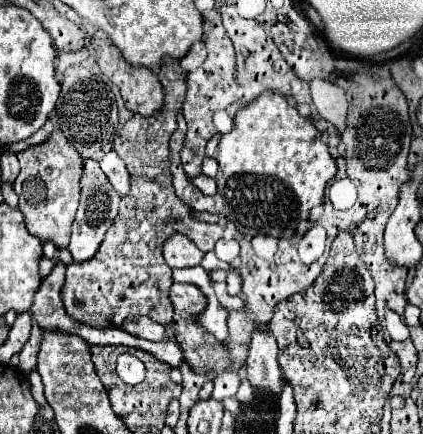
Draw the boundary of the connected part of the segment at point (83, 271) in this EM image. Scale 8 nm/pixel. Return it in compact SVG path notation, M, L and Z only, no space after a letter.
M165 57L161 67L159 67L159 81L165 89L165 107L159 109L153 117L141 117L141 115L133 115L125 127L117 133L115 141L113 141L113 149L119 153L119 157L125 161L129 175L131 175L131 191L127 197L121 199L119 203L119 213L113 219L111 227L105 233L105 239L97 251L97 255L85 263L71 263L67 267L67 277L65 277L65 285L61 291L61 299L65 303L67 315L71 315L75 321L91 325L91 327L115 327L119 325L123 319L127 317L135 317L135 315L147 315L153 321L161 323L161 325L169 325L171 317L173 317L173 303L169 299L169 289L173 285L173 275L171 275L171 267L167 267L167 263L163 261L163 243L167 241L167 237L175 235L175 233L183 233L185 237L189 237L203 253L213 251L215 243L223 237L223 225L215 223L201 223L195 221L191 217L191 211L187 205L181 203L181 199L175 193L173 187L173 175L169 171L169 137L171 133L177 129L175 117L179 113L179 109L183 107L185 101L185 91L187 91L187 81L185 81L185 73L179 65L179 61L171 61L171 57Z

